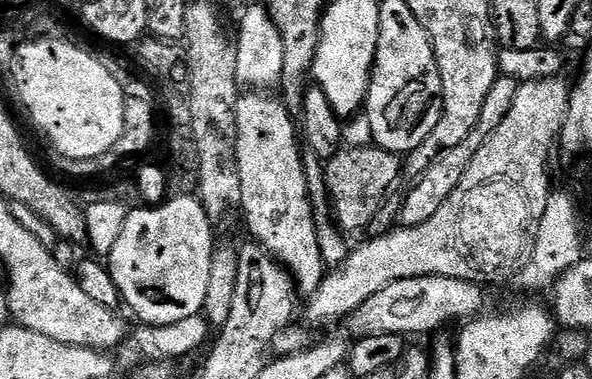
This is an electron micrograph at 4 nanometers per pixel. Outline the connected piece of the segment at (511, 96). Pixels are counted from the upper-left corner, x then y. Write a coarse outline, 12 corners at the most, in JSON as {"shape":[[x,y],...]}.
{"shape":[[498,76],[475,131],[444,149],[399,205],[404,228],[447,203],[471,159],[515,103],[515,79]]}

